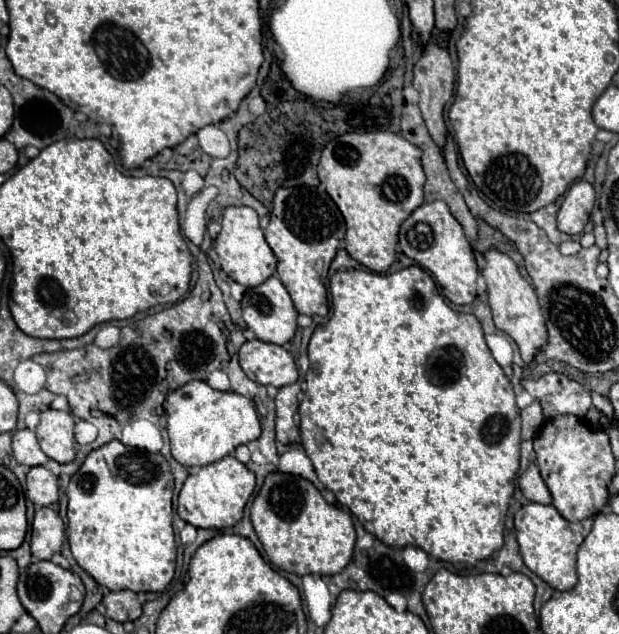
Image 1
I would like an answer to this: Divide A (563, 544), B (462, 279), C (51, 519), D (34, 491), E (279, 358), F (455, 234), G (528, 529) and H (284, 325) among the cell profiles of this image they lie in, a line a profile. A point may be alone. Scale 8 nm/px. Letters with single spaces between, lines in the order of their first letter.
A G
B F
C
D
E
H

